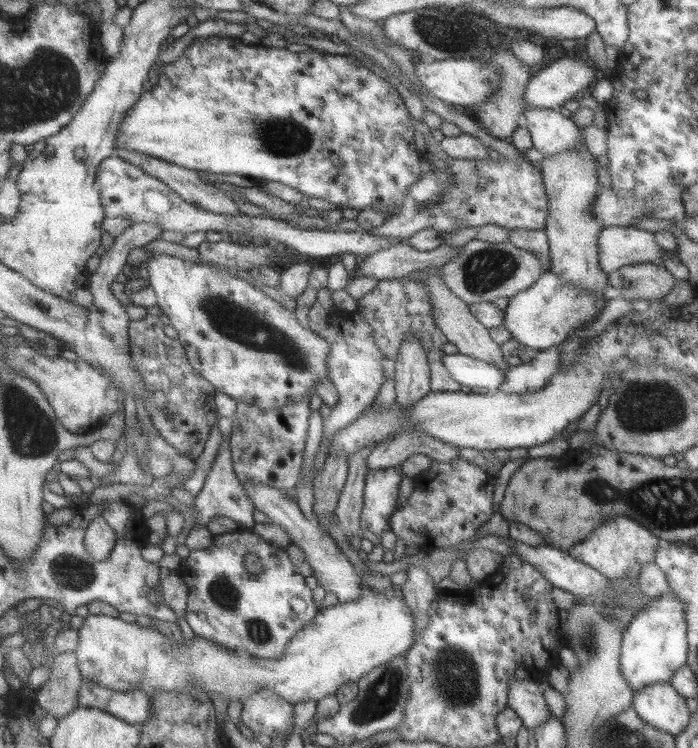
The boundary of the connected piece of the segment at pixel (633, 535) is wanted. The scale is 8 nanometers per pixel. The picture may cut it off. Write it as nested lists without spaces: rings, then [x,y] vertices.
[[[614,516],[612,520],[607,520],[594,529],[588,538],[571,546],[567,553],[572,558],[595,568],[607,579],[637,580],[643,565],[647,562],[655,562],[659,539],[643,524],[626,516]]]

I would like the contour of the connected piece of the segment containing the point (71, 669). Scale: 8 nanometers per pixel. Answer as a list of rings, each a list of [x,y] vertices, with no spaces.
[[[76,652],[58,654],[51,679],[37,697],[46,711],[57,720],[67,718],[79,708],[84,674]]]

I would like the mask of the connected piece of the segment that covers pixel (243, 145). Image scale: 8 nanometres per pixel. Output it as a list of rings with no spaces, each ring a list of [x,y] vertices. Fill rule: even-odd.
[[[210,35],[198,38],[173,63],[161,68],[160,81],[151,91],[147,91],[142,100],[131,110],[129,117],[121,128],[118,147],[124,145],[129,149],[154,155],[158,158],[176,163],[185,168],[198,171],[210,171],[215,174],[241,175],[253,178],[257,182],[274,181],[293,187],[303,193],[307,198],[321,198],[333,203],[339,209],[352,208],[360,212],[364,209],[376,210],[386,213],[388,218],[398,215],[402,211],[402,203],[410,193],[410,187],[416,185],[422,177],[422,158],[426,153],[418,150],[414,143],[417,134],[414,122],[404,100],[392,86],[384,82],[380,76],[372,74],[364,64],[350,64],[350,55],[331,54],[327,51],[310,49],[305,52],[292,52],[287,47],[274,48],[258,44],[246,44],[242,37]]]

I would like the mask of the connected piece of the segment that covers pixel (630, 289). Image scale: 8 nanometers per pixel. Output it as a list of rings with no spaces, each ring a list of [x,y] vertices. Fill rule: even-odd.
[[[653,262],[623,266],[607,277],[610,286],[618,288],[621,297],[628,301],[632,298],[665,298],[677,281],[664,264]]]

